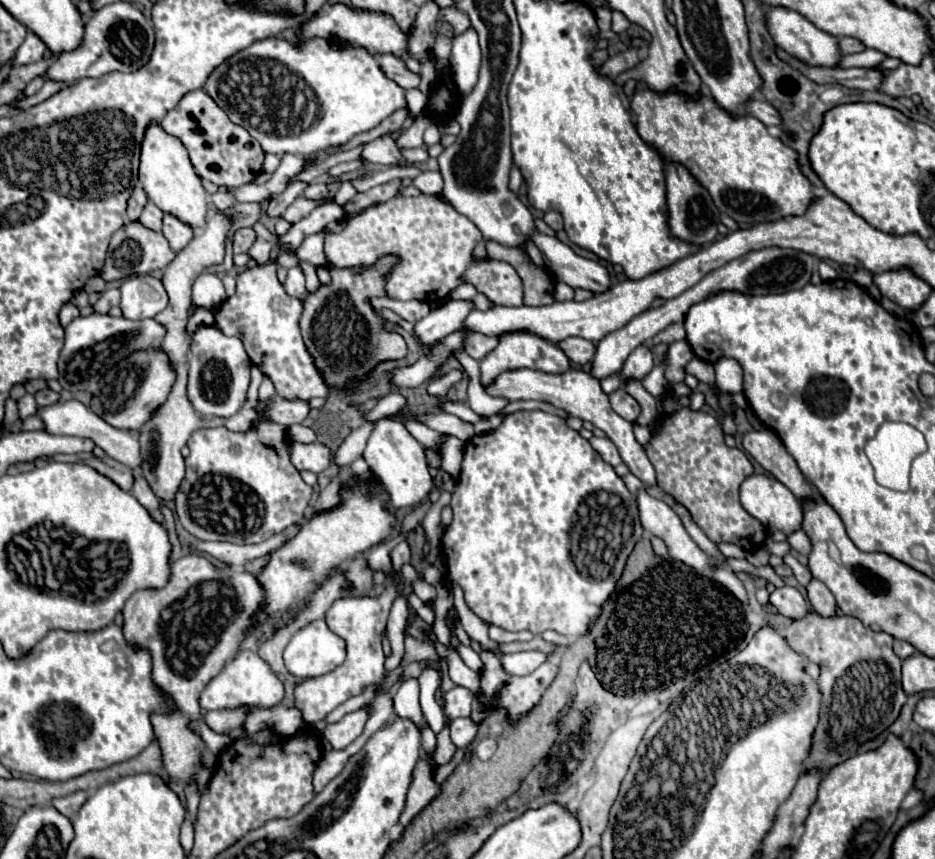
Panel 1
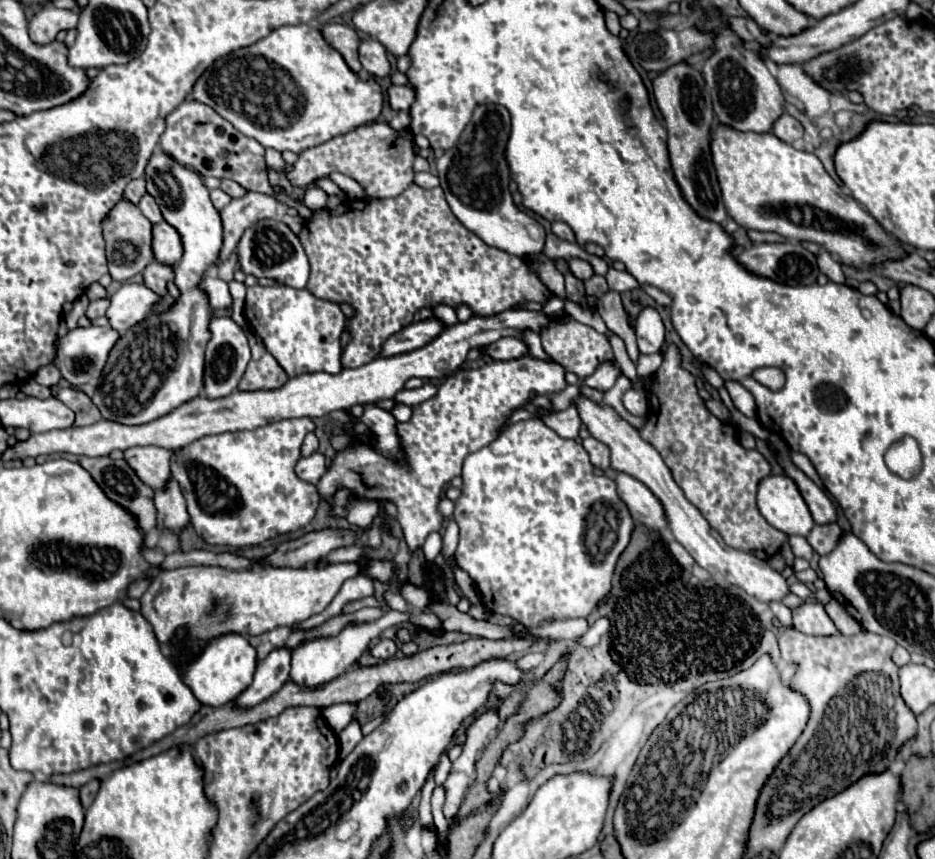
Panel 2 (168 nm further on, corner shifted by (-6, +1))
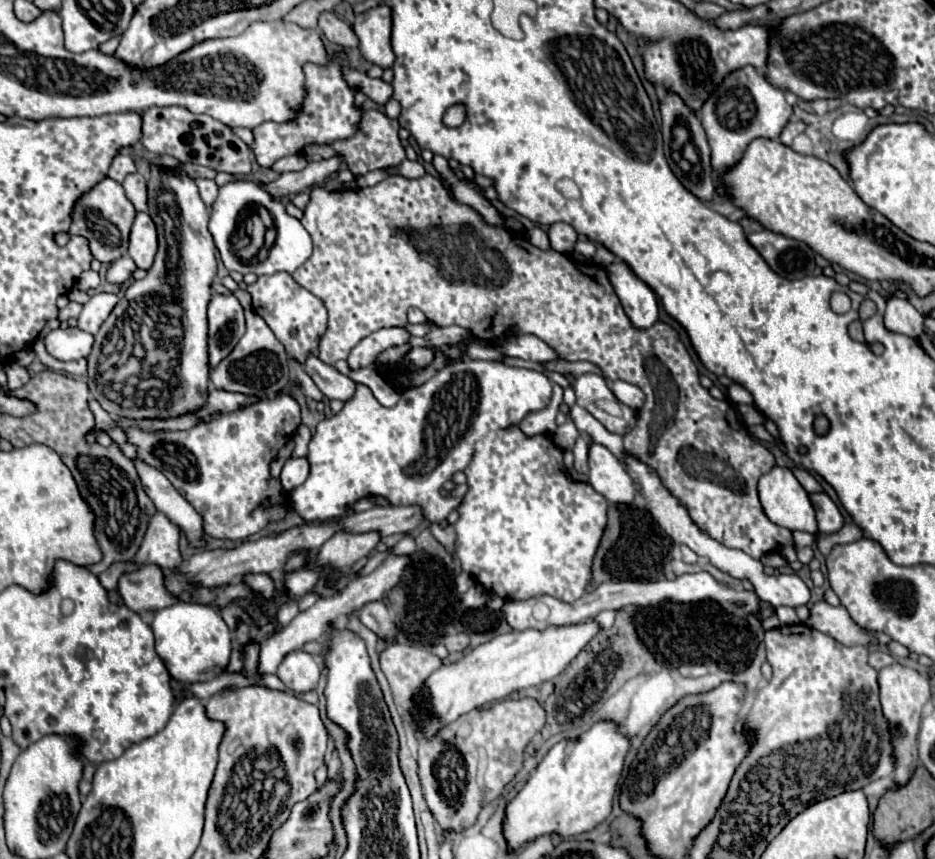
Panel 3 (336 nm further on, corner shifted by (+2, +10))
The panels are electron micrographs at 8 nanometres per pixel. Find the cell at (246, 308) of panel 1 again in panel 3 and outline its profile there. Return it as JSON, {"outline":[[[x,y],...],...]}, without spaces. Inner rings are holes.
{"outline":[[[286,272],[272,276],[258,276],[258,280],[248,286],[248,292],[252,296],[254,312],[260,318],[264,318],[274,336],[282,342],[290,362],[296,360],[300,366],[304,366],[308,356],[318,356],[318,344],[328,324],[328,312],[320,298],[316,298],[306,288],[296,284],[294,278]]]}

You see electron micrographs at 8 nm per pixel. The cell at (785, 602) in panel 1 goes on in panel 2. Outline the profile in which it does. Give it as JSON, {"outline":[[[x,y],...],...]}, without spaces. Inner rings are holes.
{"outline":[[[804,603],[802,607],[792,611],[794,629],[806,635],[838,635],[834,621],[828,617],[824,605],[820,603]]]}

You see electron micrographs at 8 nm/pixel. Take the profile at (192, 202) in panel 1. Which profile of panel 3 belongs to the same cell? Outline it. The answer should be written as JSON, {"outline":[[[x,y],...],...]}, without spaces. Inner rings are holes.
{"outline":[[[152,166],[148,174],[148,206],[150,206],[150,216],[158,228],[158,254],[154,260],[154,266],[148,270],[148,276],[144,280],[136,280],[126,294],[122,296],[118,304],[120,320],[128,320],[128,328],[132,330],[180,330],[178,346],[180,346],[180,358],[174,368],[166,364],[164,376],[160,378],[158,374],[148,370],[148,364],[144,360],[134,358],[128,352],[134,350],[124,350],[124,328],[122,334],[112,334],[112,330],[98,330],[94,348],[90,352],[88,360],[88,388],[90,394],[96,398],[96,402],[112,416],[126,416],[126,418],[172,418],[178,414],[186,414],[190,410],[196,410],[202,406],[206,400],[206,390],[208,390],[208,350],[206,350],[206,340],[208,340],[208,322],[206,322],[206,308],[212,296],[212,280],[216,276],[216,246],[212,240],[212,234],[208,230],[208,220],[210,212],[206,204],[202,202],[198,188],[194,180],[186,172],[174,172],[170,168],[162,166]],[[128,358],[134,358],[140,362],[138,368],[146,366],[146,370],[140,370],[138,374],[128,374]]]}

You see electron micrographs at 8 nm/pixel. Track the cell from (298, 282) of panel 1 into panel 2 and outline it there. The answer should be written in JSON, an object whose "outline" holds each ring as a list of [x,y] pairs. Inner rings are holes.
{"outline":[[[262,219],[254,225],[250,225],[240,241],[238,241],[238,263],[240,263],[240,269],[246,273],[246,275],[254,275],[256,279],[260,277],[268,277],[268,279],[274,279],[282,285],[288,285],[288,287],[294,287],[294,289],[306,289],[306,283],[308,283],[308,277],[310,277],[310,263],[306,259],[306,251],[298,239],[298,235],[294,231],[290,231],[290,227],[286,227],[282,221],[276,221],[276,219]],[[268,229],[274,229],[278,231],[280,239],[274,241],[268,237]]]}

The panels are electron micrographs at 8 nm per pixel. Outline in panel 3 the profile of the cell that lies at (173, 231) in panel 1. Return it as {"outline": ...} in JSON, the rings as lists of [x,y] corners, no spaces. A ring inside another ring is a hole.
{"outline":[[[138,212],[132,234],[130,234],[130,256],[134,258],[138,268],[150,268],[154,264],[154,256],[158,252],[158,234],[152,218],[146,212]]]}

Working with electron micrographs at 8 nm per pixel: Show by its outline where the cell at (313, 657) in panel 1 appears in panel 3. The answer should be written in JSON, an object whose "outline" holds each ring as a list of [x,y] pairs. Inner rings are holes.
{"outline":[[[304,650],[290,652],[278,666],[276,676],[294,692],[314,690],[320,680],[320,664],[316,658]]]}

